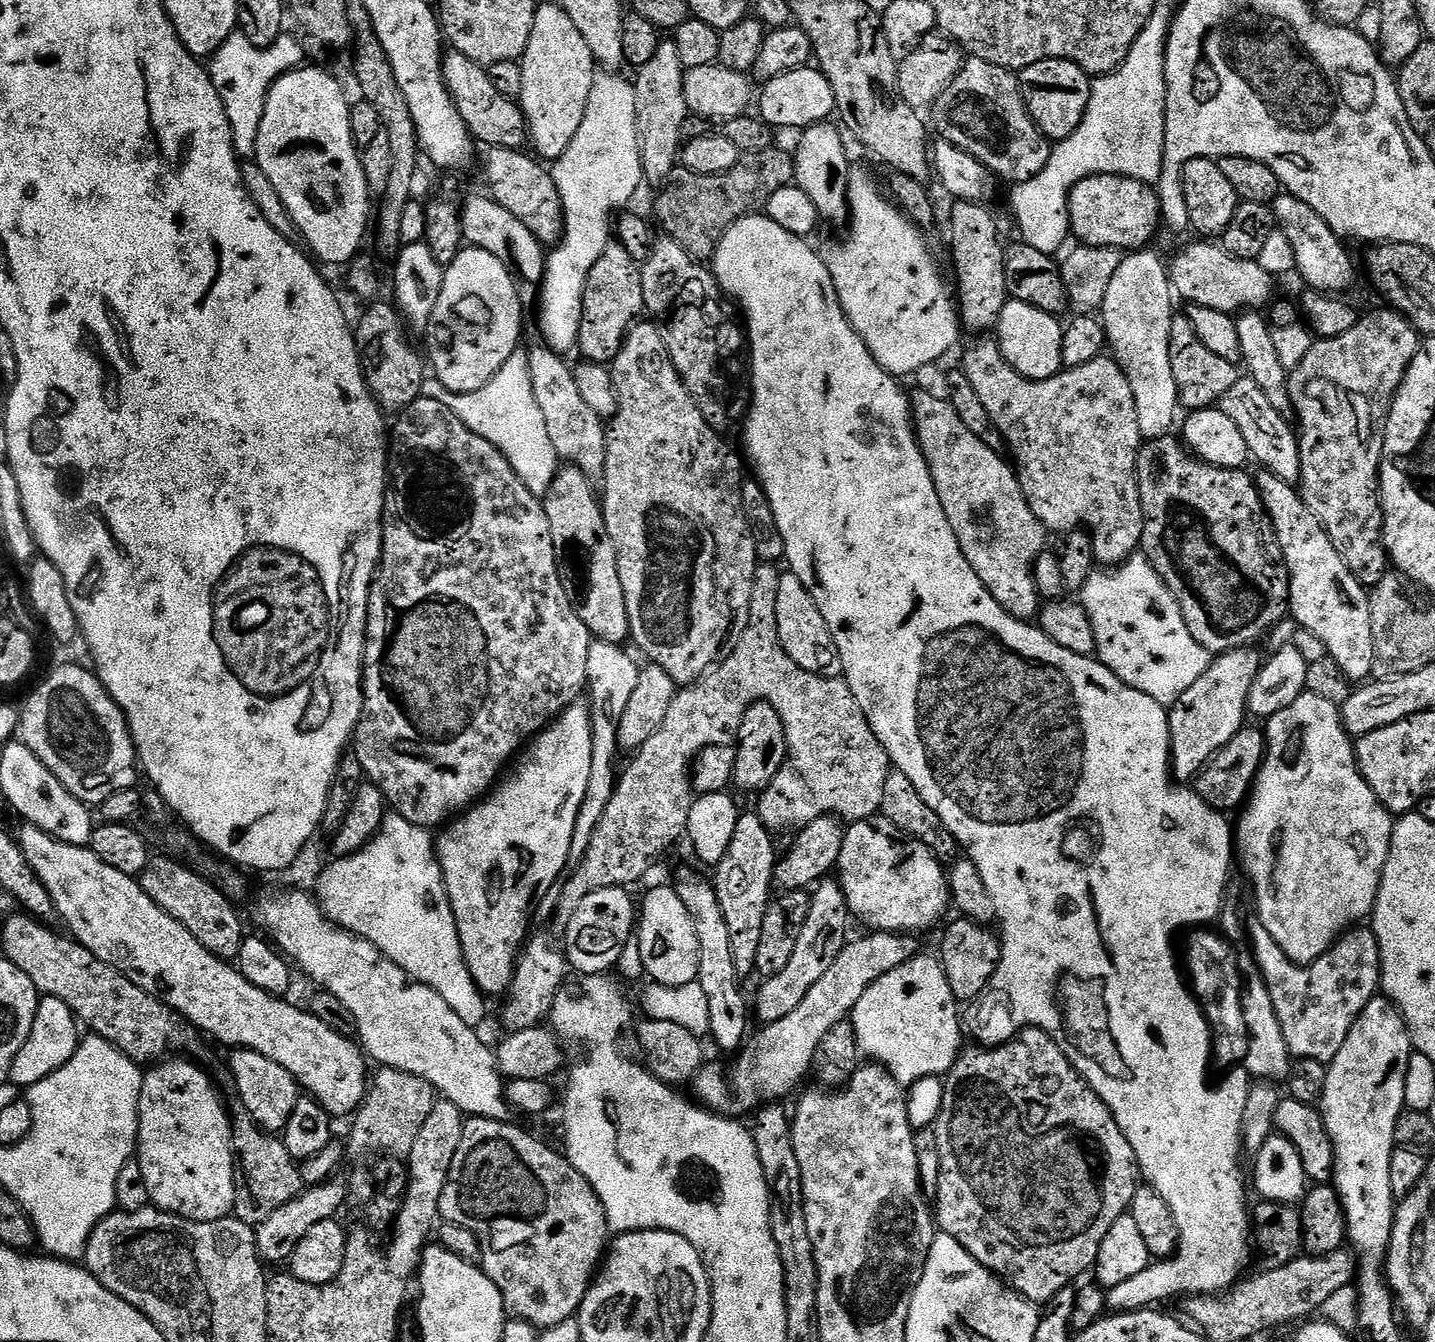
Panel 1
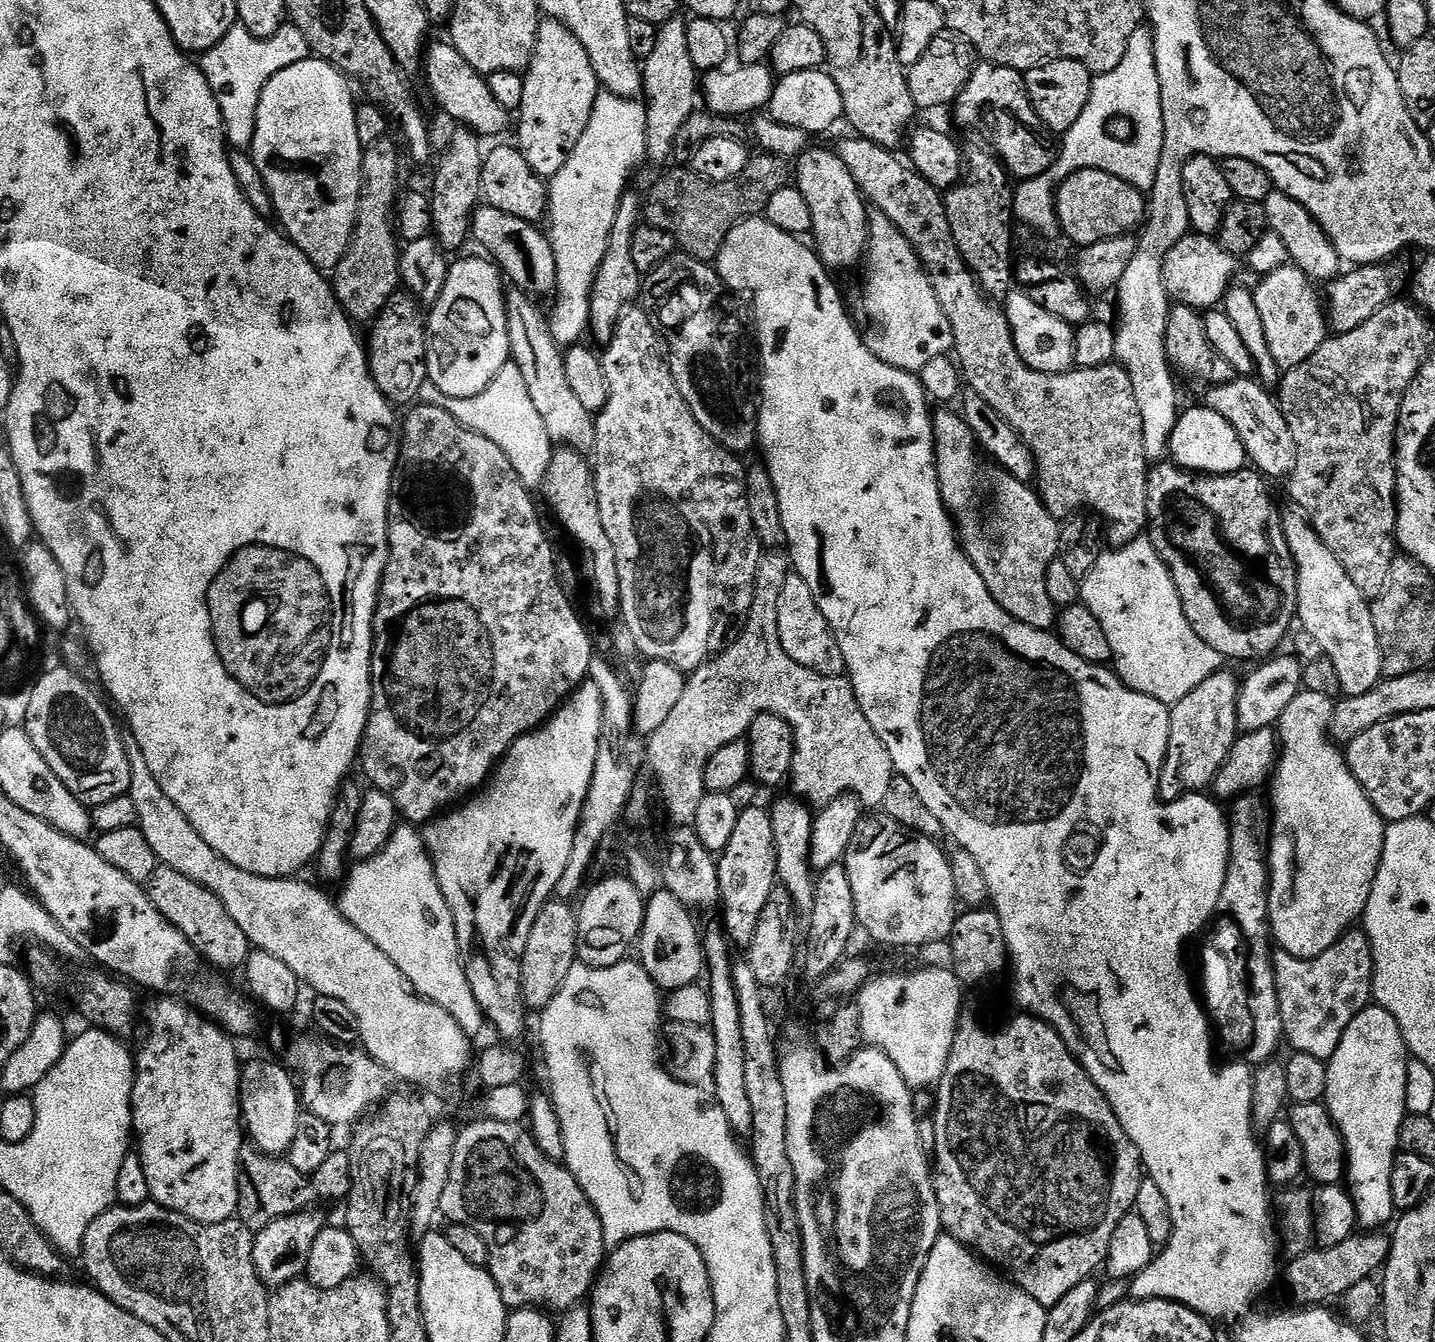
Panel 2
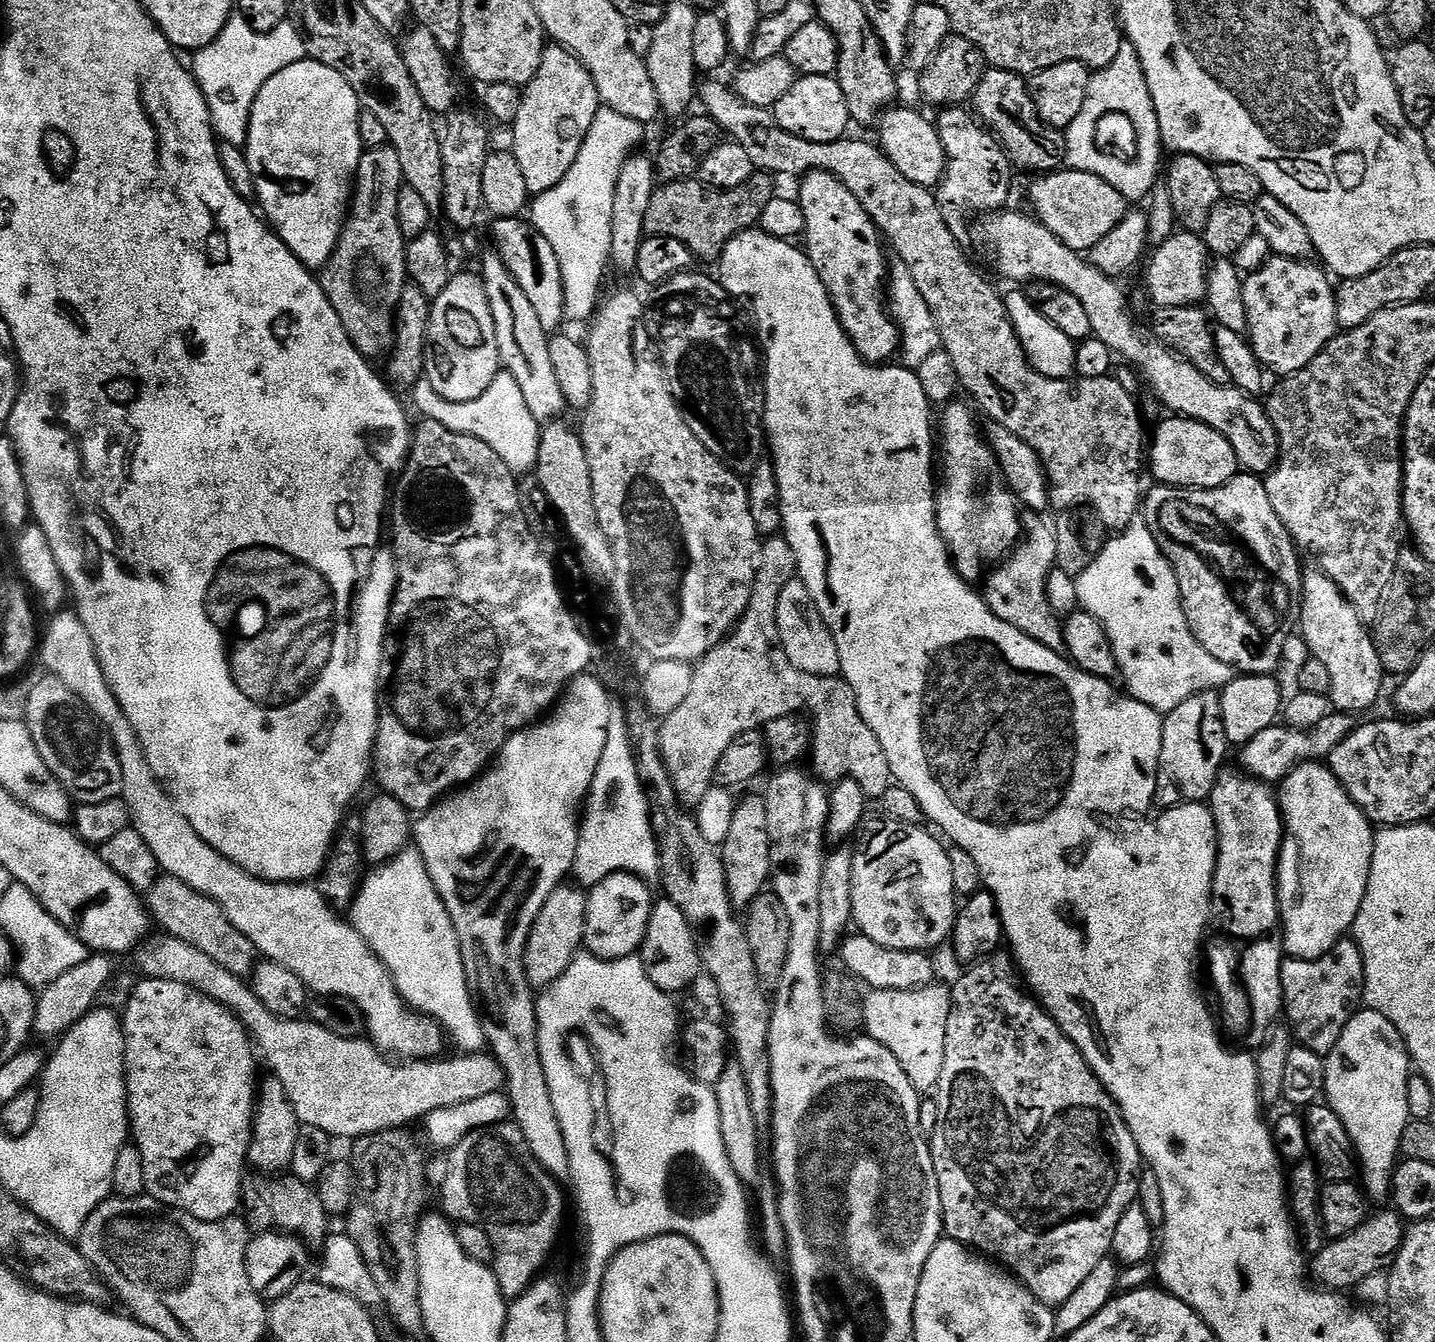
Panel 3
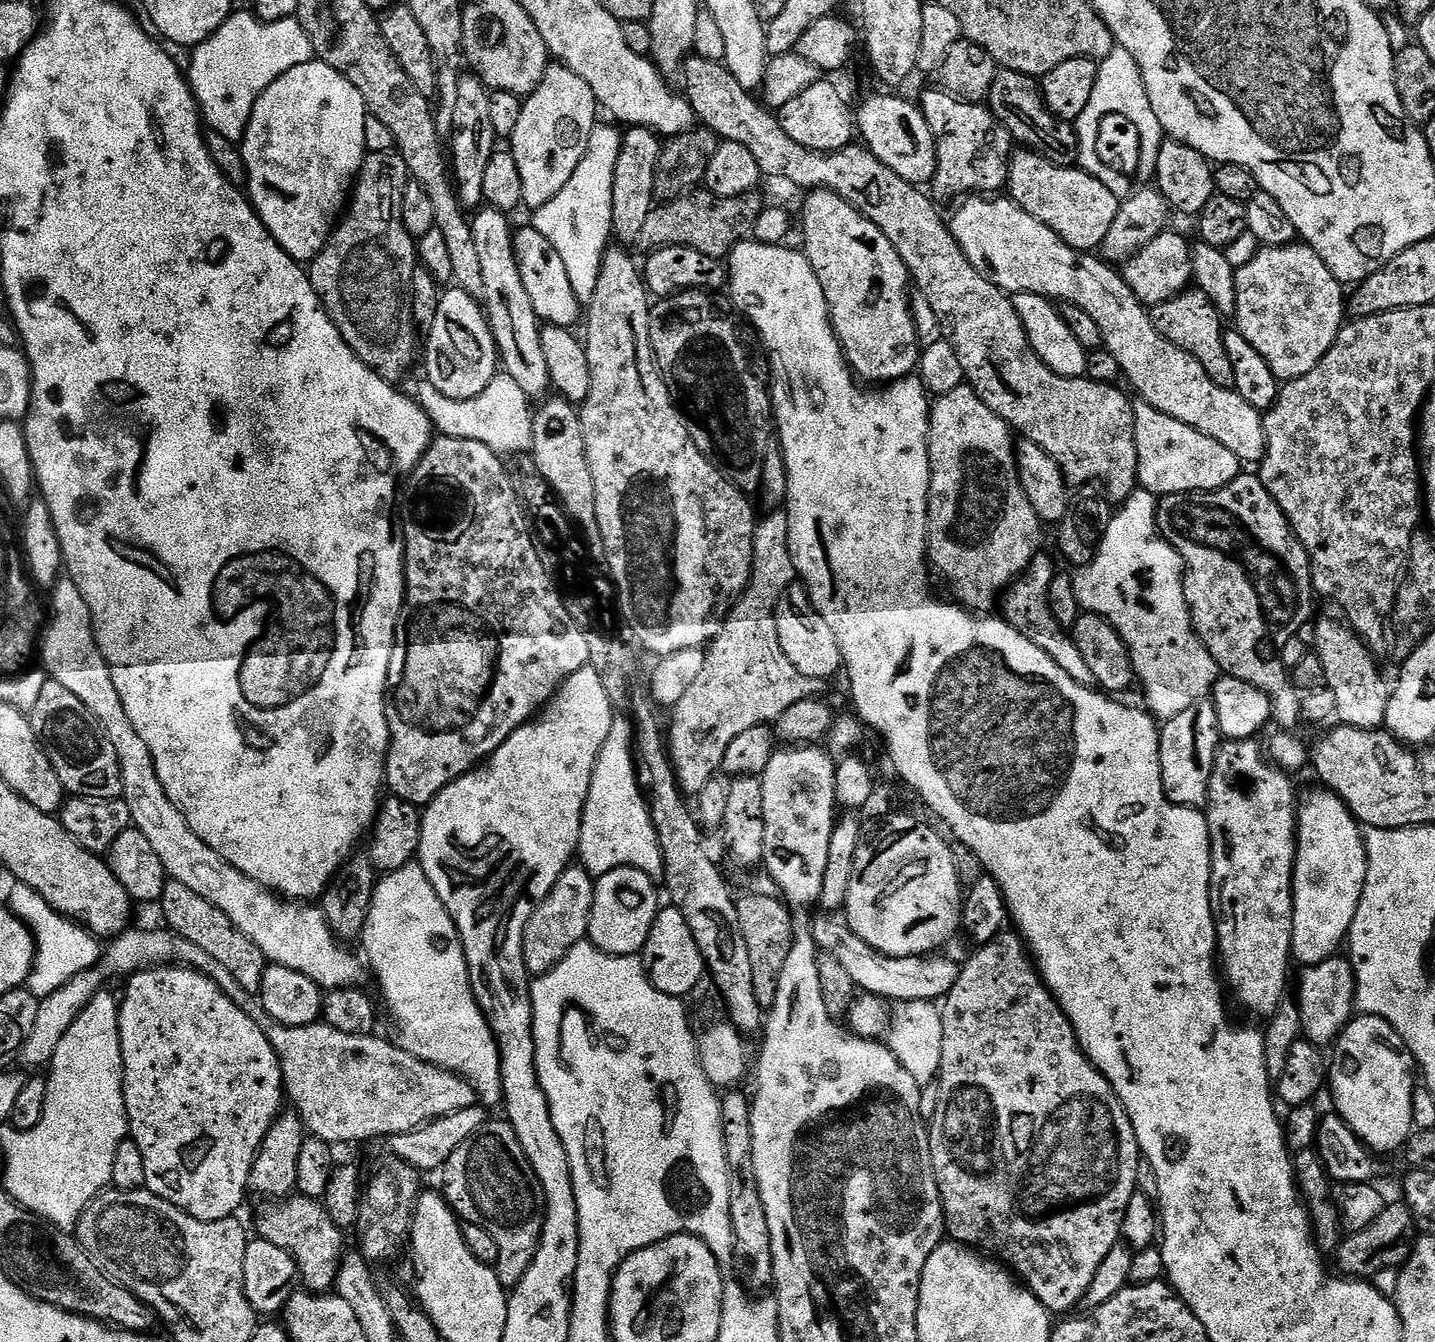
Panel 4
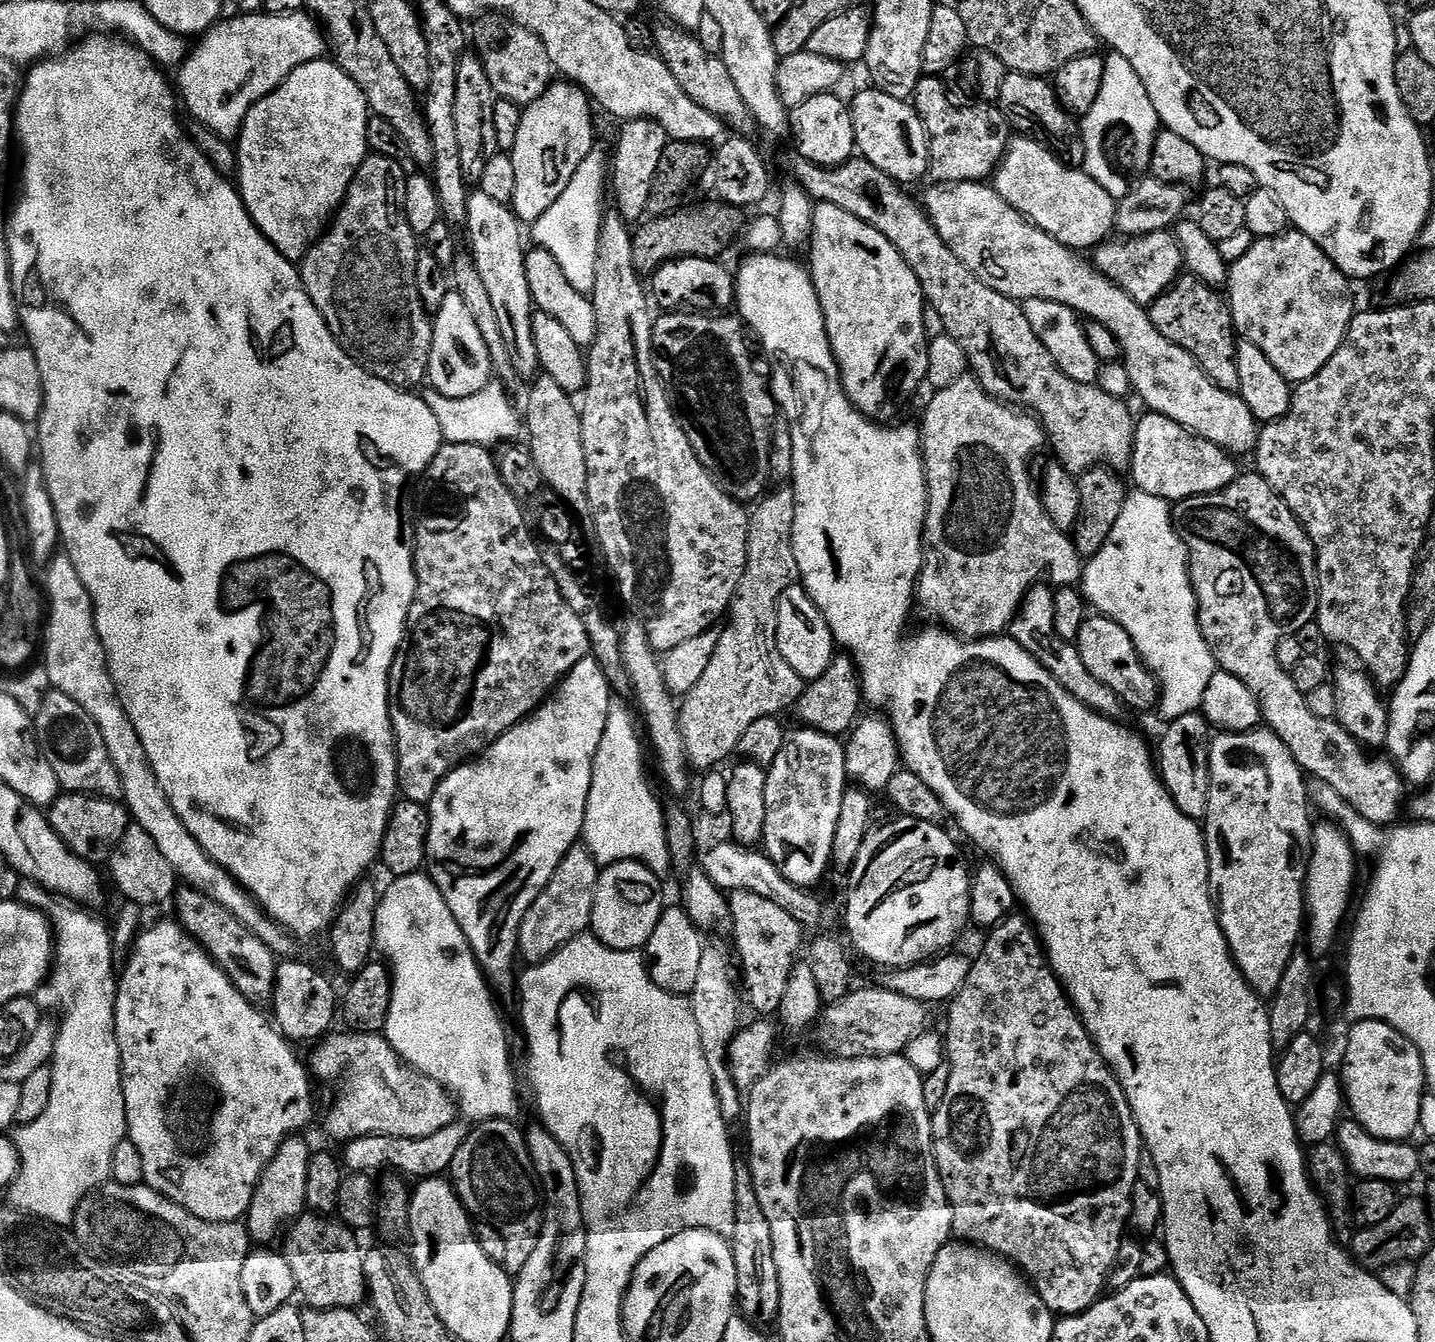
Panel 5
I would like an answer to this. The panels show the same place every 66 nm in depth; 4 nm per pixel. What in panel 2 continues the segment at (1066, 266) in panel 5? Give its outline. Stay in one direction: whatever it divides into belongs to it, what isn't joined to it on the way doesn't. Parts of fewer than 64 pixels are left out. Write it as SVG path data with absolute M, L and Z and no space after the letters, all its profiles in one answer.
M1233 378L1229 384L1207 389L1206 404L1222 414L1238 432L1251 467L1269 481L1283 481L1296 464L1294 438L1290 438L1290 428L1286 426L1277 397L1268 392L1271 391L1255 379Z

